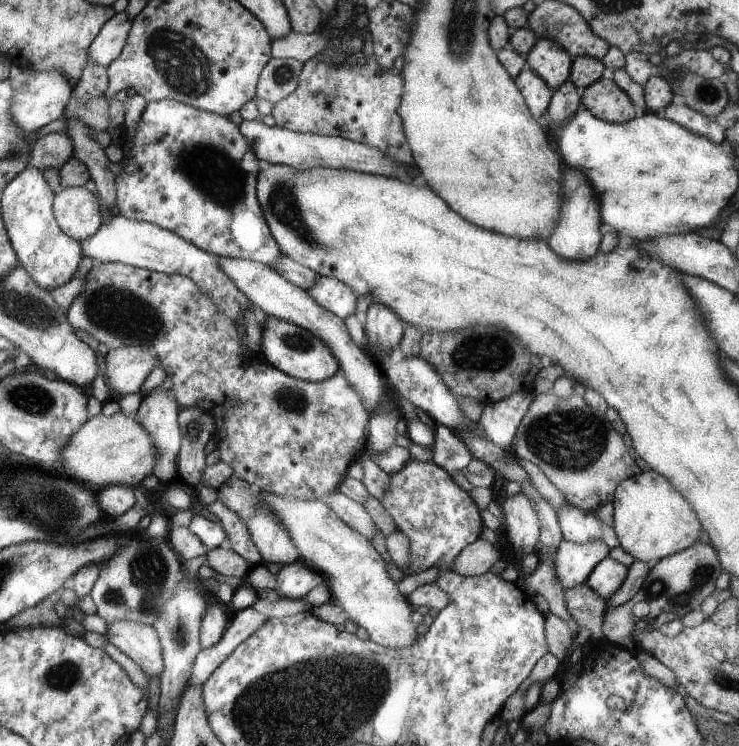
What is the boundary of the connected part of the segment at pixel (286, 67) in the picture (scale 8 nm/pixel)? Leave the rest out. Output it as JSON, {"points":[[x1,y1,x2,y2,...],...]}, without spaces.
{"points":[[271,57,259,77,256,98,272,104,280,102,296,90,303,63,294,59]]}

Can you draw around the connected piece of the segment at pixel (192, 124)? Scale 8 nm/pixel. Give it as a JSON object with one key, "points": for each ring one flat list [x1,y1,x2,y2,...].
{"points":[[172,99,147,103,130,144,124,171,115,179,115,205,120,215,175,231,217,257,250,259,269,266,284,256,271,234,258,199,258,174,262,163,239,126,229,117]]}

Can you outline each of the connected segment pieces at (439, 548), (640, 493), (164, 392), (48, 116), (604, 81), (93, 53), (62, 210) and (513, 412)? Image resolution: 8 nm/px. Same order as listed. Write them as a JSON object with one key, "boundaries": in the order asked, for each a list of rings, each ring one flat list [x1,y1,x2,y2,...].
{"boundaries":[[[410,460,390,476,389,490,380,502,392,515,398,530,410,539,411,570,404,574,418,574,436,562,439,574,452,572,460,552,476,542,482,532,482,518,474,500,452,480,449,472,433,462]],[[650,469,627,478,615,490,613,504,614,532,619,545,635,560,660,561,695,545,703,531,694,507,672,486,670,480]],[[166,377,162,385,143,395,141,404,135,414,157,446,159,454,157,455,154,473,162,483,168,483,178,477,176,456,178,456,181,447,181,430,177,416,181,408,175,399,172,385,168,377]],[[12,64,9,68,8,79,15,89,15,96,11,102,13,121,27,134,39,131,46,124,65,116,65,108,73,95,73,86,63,72,57,70,36,72,33,68,24,69]],[[610,77,600,78,584,89,582,106,609,123,625,123,637,116,632,98]],[[126,11,116,12,90,46,89,58,104,68,112,64,124,48,133,20,134,16]],[[66,187,55,194,54,211,59,226,79,243,102,226,98,196,85,187]],[[522,391,511,394,502,401,486,404,477,422,483,428,485,436,494,444,511,450,518,425,535,395,534,392]]]}

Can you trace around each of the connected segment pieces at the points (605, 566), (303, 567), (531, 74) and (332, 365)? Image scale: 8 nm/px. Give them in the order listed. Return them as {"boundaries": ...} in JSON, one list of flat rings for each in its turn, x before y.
{"boundaries":[[[608,556,595,566,585,583,607,602,622,588,628,572,629,567]],[[302,560,281,567,277,573,279,588,276,589,282,597,303,599,308,592,324,582,323,576,312,570]],[[524,68,515,79,516,86,524,94,527,106,536,120,543,121,554,91,544,82,544,79,530,68]],[[267,316,262,328,262,357,272,366,278,367,284,374,308,382,322,382,335,376,338,370,338,360,327,343,316,338,311,331,295,323,270,316]]]}

